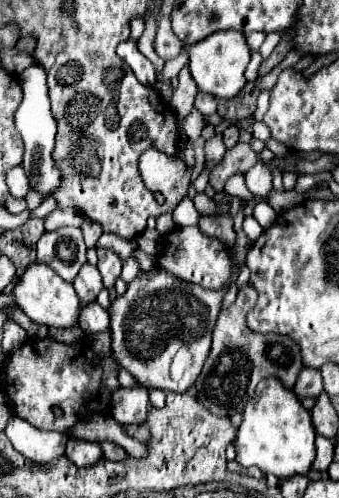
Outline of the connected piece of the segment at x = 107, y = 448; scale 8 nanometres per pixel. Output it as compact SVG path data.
M110 441L100 443L100 449L102 449L102 455L104 455L106 459L124 459L124 457L126 457L126 451L124 451L120 445L110 443Z

